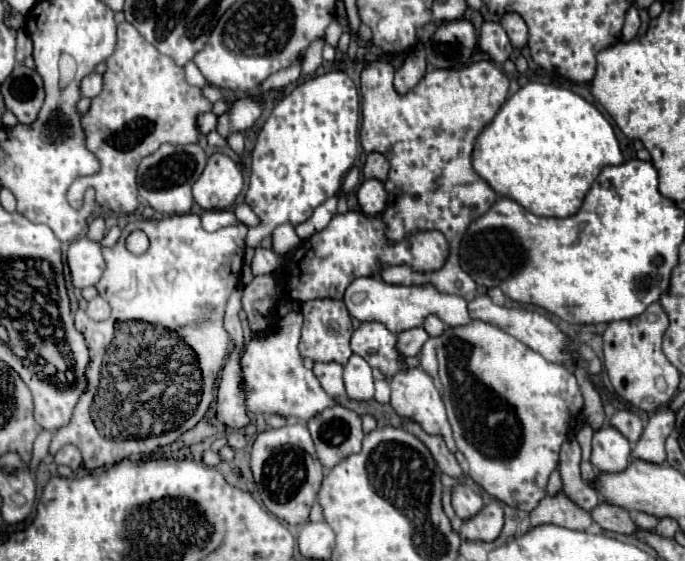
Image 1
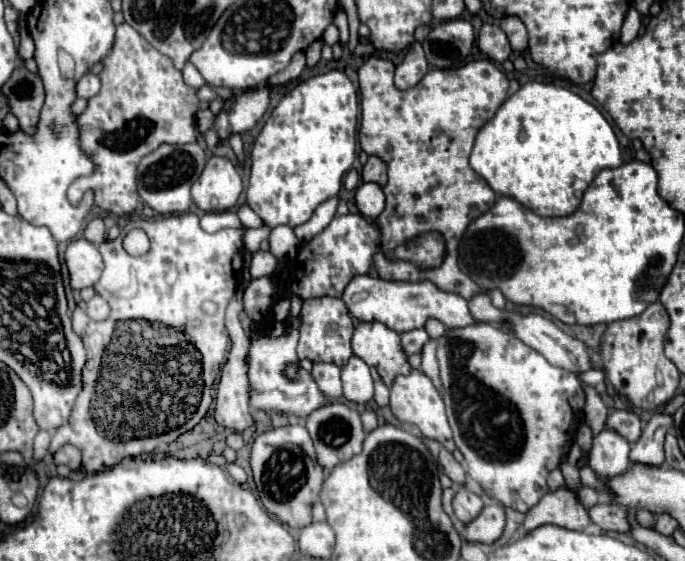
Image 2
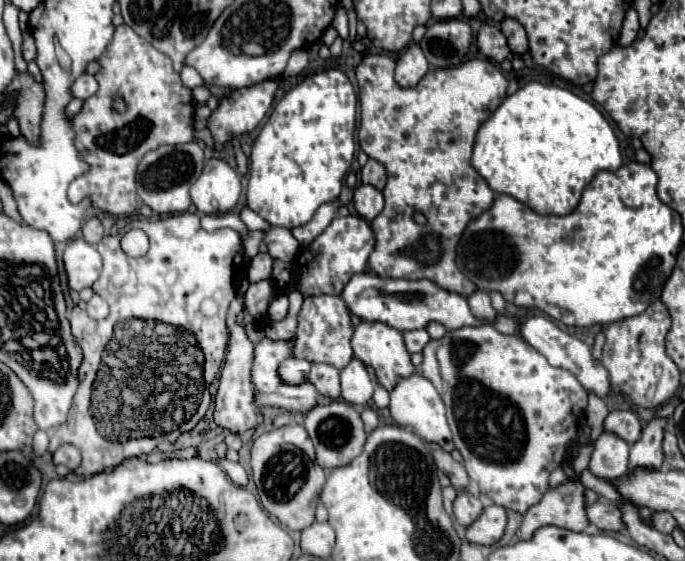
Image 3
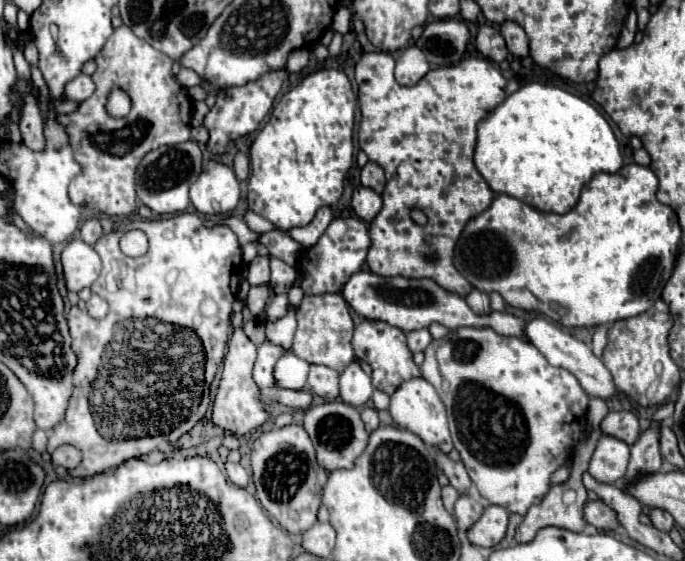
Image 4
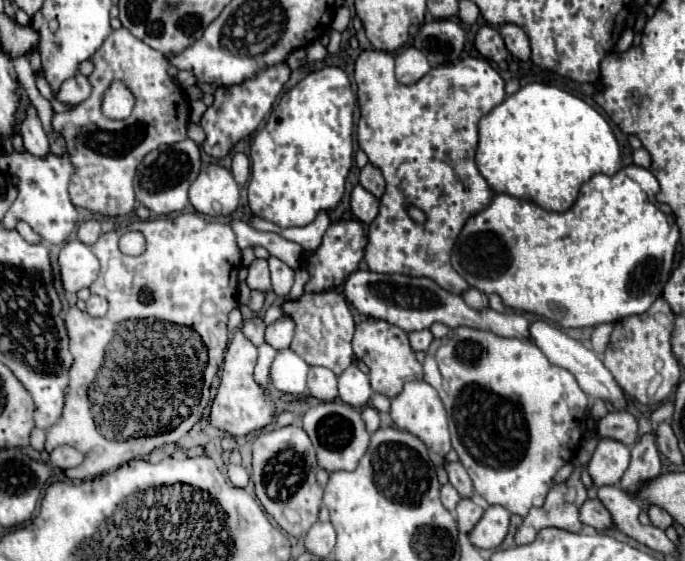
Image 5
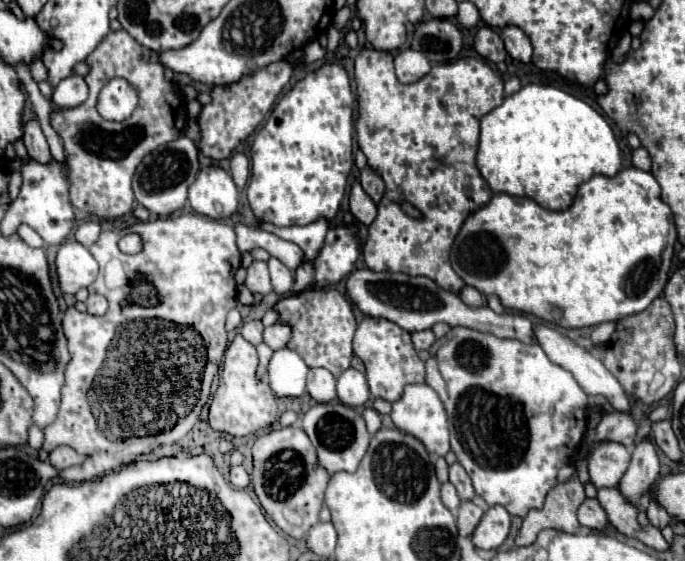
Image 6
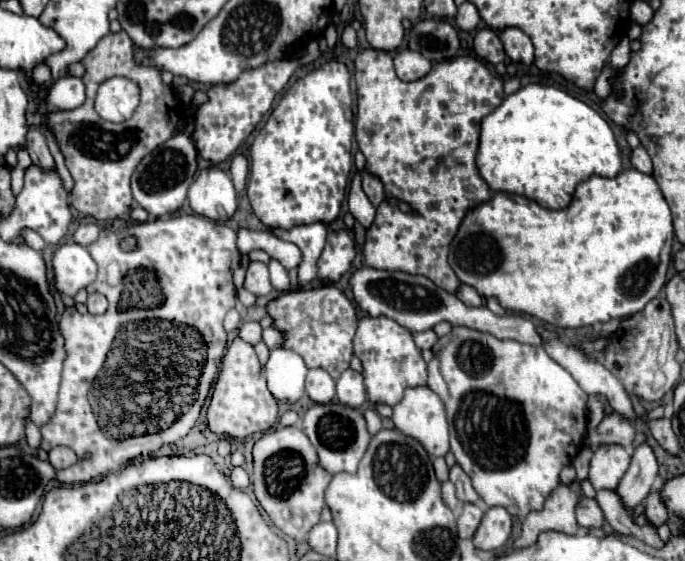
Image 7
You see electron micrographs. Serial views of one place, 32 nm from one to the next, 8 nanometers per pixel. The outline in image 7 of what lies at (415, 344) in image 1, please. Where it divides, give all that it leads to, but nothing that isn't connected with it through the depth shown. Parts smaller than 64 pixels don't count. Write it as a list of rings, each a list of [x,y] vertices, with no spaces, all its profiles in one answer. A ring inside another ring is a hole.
[[[424,330],[424,332],[416,332],[414,334],[414,342],[420,350],[426,350],[426,348],[432,348],[434,342],[438,340],[438,336],[434,334],[434,330]]]

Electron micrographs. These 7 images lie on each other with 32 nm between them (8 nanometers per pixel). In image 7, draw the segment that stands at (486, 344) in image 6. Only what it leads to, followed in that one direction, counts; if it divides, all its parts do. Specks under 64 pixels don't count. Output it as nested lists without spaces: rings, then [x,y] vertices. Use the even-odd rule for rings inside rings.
[[[454,328],[452,336],[454,338],[438,352],[440,372],[450,392],[446,404],[450,450],[488,506],[504,506],[512,516],[524,518],[530,510],[544,506],[546,496],[560,484],[560,470],[580,452],[586,434],[588,394],[542,346],[500,340],[472,328]]]

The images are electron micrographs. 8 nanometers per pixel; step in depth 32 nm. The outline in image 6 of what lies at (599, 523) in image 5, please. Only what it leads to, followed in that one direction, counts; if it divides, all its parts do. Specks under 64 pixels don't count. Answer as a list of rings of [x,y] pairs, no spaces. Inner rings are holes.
[[[586,498],[578,508],[578,520],[582,526],[594,528],[594,530],[604,530],[608,526],[608,516],[604,508],[600,506],[598,500],[590,500],[590,498]]]

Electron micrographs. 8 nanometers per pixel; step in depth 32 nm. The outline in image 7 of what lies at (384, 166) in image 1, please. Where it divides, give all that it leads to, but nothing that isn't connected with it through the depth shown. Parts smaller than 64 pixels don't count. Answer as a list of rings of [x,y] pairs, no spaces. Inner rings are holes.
[[[362,170],[362,188],[374,206],[378,206],[384,200],[384,186],[380,178],[372,176],[368,170]]]

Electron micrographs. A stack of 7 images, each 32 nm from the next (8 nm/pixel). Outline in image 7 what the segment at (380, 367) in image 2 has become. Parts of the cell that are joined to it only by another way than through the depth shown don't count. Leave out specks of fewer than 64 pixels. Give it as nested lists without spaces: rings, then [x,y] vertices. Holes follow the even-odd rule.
[[[366,316],[358,322],[358,330],[354,336],[354,354],[362,360],[364,366],[364,382],[368,400],[372,404],[384,402],[384,404],[398,404],[402,392],[408,386],[424,386],[426,384],[426,362],[420,356],[420,350],[414,344],[412,332],[402,328],[398,322],[386,318],[386,316]]]

